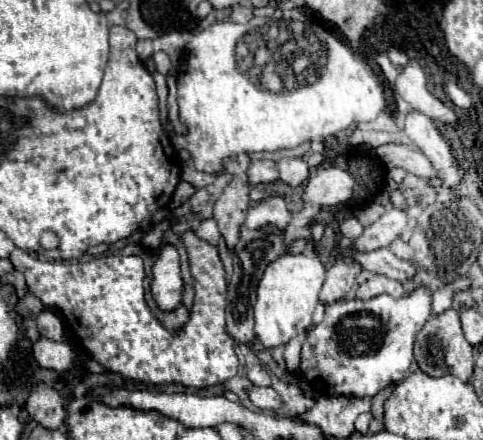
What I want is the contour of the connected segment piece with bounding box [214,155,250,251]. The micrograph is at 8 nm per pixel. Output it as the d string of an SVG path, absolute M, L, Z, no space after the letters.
M246 155L236 157L226 165L230 173L234 173L232 183L224 189L224 193L218 197L214 205L214 219L218 223L218 229L222 237L226 239L226 245L230 251L234 251L238 239L240 239L240 225L246 219L246 211L250 207L250 185L246 181L246 169L250 159Z

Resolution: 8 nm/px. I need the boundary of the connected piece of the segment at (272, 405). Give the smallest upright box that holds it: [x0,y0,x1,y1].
[248,387,282,411]

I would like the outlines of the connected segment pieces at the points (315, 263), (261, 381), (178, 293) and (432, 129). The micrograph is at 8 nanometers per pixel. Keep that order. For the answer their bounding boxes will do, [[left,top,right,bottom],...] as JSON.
[[254,253,326,349],[248,365,270,385],[150,245,184,311],[406,111,458,189]]

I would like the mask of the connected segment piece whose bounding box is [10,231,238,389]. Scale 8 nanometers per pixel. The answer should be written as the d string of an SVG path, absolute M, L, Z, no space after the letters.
M192 231L184 235L184 243L190 255L190 269L196 279L196 297L194 307L190 311L190 321L178 331L166 331L160 321L150 313L144 301L144 265L140 257L124 257L124 255L106 255L100 259L92 259L88 263L52 263L52 261L38 261L28 251L14 249L10 253L12 267L22 271L30 291L50 309L58 309L70 327L70 331L80 339L84 349L104 365L108 371L120 373L132 381L146 383L146 385L162 385L162 383L182 383L186 387L212 387L216 383L224 383L236 375L238 357L234 353L236 341L226 333L224 309L226 309L226 271L218 257L218 249L202 239L198 239Z

